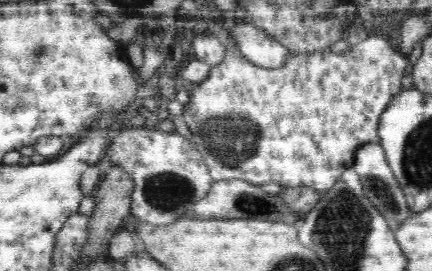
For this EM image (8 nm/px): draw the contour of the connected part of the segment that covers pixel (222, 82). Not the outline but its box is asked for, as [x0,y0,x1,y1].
[182,32,409,192]

